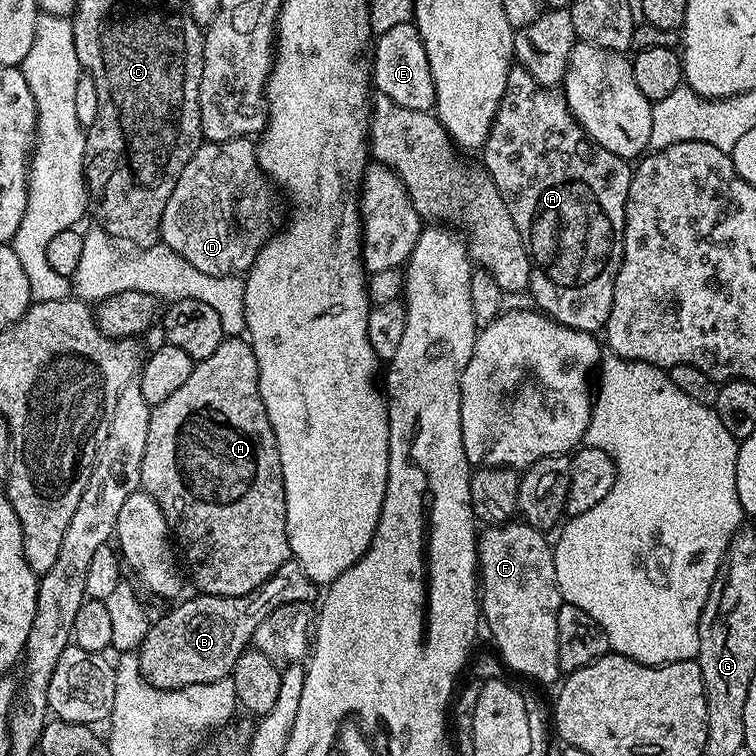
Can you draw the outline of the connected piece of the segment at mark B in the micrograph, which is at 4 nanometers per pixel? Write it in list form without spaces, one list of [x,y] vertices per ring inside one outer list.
[[[289,562],[280,569],[277,575],[271,576],[261,588],[254,589],[250,594],[241,596],[206,596],[192,594],[189,600],[181,599],[180,608],[168,612],[165,616],[153,619],[148,625],[148,633],[138,647],[140,672],[156,688],[185,688],[206,682],[227,680],[232,675],[235,663],[252,644],[254,630],[275,608],[293,602],[311,601],[314,585],[308,576],[295,562]]]

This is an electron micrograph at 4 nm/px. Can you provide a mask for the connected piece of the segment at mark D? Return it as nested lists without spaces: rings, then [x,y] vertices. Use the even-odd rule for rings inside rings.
[[[251,139],[201,143],[174,182],[174,194],[162,210],[160,240],[202,274],[240,276],[247,273],[261,246],[273,235],[272,192]]]

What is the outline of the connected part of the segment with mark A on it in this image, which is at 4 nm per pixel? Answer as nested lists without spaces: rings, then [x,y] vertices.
[[[519,66],[508,71],[506,90],[482,155],[482,166],[494,186],[498,186],[498,194],[502,194],[506,210],[510,210],[510,218],[514,218],[514,226],[518,226],[518,234],[522,234],[532,258],[530,293],[536,299],[535,307],[559,324],[599,333],[610,318],[614,278],[624,253],[624,207],[633,165],[588,137],[559,87],[547,88],[534,82],[527,70]]]

